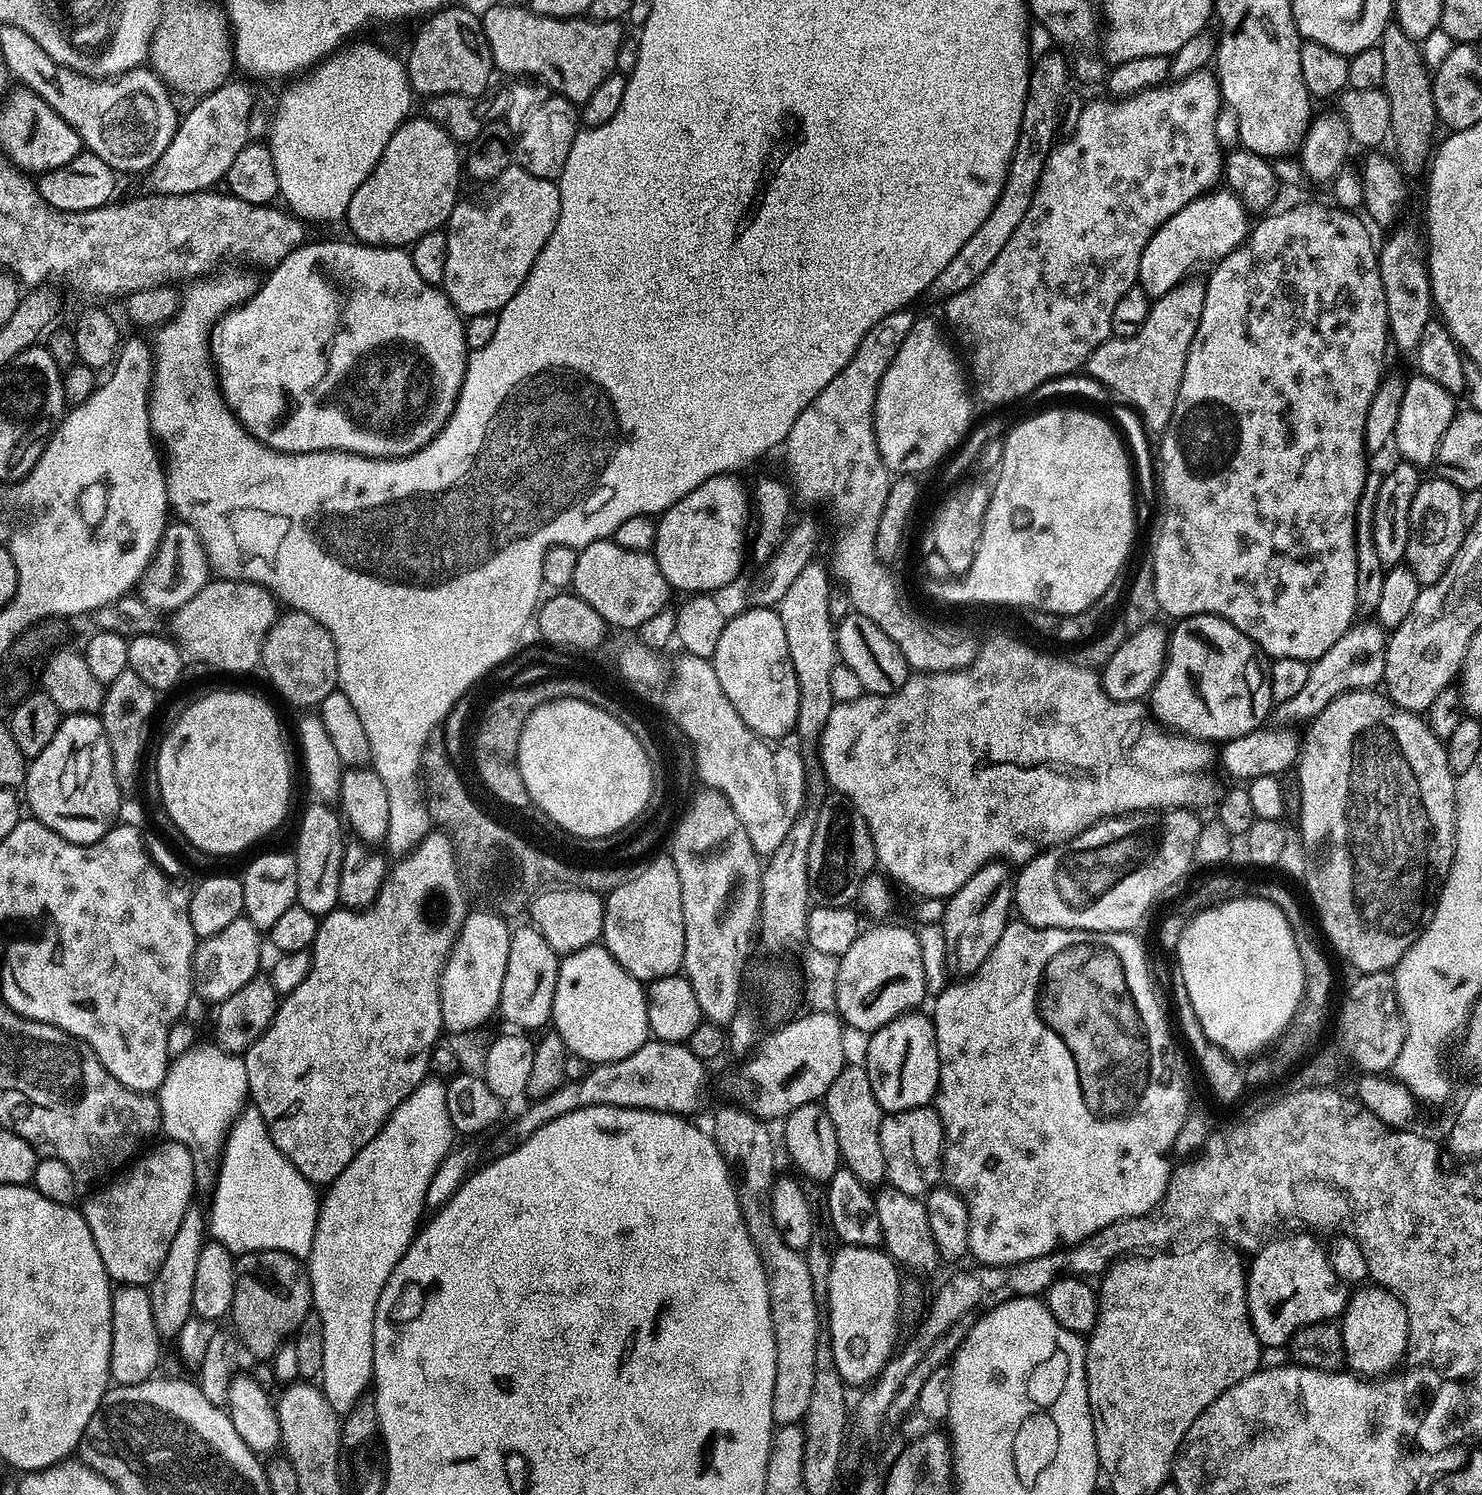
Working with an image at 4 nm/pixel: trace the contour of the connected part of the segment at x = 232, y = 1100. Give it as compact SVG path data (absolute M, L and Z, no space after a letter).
M198 1044L184 1055L175 1057L166 1078L156 1093L161 1131L190 1150L194 1159L197 1189L209 1191L215 1183L216 1163L223 1152L229 1126L245 1107L249 1088L246 1066L241 1055L222 1052L215 1044Z

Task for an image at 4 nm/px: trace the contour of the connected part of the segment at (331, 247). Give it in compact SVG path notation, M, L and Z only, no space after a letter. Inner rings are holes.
M348 240L305 242L295 248L265 275L268 277L262 280L252 297L224 313L212 325L210 360L228 409L249 434L275 452L353 452L381 458L409 456L431 442L454 410L470 351L464 340L464 320L443 290L435 284L422 282L418 270L414 270L411 255L404 248L374 248Z

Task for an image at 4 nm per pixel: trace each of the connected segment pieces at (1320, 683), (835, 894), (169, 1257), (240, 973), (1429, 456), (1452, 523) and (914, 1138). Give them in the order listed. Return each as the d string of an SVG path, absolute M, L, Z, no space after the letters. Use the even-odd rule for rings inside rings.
M1376 622L1370 624L1353 623L1352 627L1322 654L1322 658L1311 661L1308 669L1310 675L1306 678L1299 694L1294 698L1286 698L1286 702L1276 704L1270 713L1270 720L1276 726L1307 725L1315 716L1322 714L1334 698L1347 692L1362 692L1372 690L1384 679L1384 649L1386 647L1385 629Z
M828 794L824 798L816 812L816 829L810 842L808 899L815 906L847 908L859 901L862 882L873 875L877 867L876 851L870 830L855 806L839 794Z
M193 1206L182 1214L182 1223L174 1238L170 1241L170 1250L162 1262L162 1270L152 1279L150 1291L152 1294L152 1305L154 1306L154 1322L158 1326L161 1337L175 1338L182 1330L182 1326L194 1313L192 1303L194 1302L194 1273L198 1266L198 1254L202 1254L202 1246L206 1242L206 1212Z
M245 915L239 916L226 930L214 934L210 938L200 940L196 945L196 953L192 959L192 979L197 997L209 1000L212 1006L219 1006L234 990L242 990L246 982L250 982L261 971L260 968L260 936L261 929L254 926Z
M1419 374L1407 377L1402 394L1402 406L1398 406L1398 426L1394 430L1392 439L1394 449L1401 461L1415 464L1424 470L1426 466L1435 465L1438 454L1438 442L1442 442L1442 434L1446 434L1446 426L1455 418L1458 405L1457 397L1446 391L1434 378L1426 378Z
M1433 475L1431 479L1421 479L1418 490L1410 502L1408 545L1406 546L1406 554L1404 555L1408 569L1416 575L1421 586L1438 582L1438 578L1442 578L1442 574L1446 574L1446 566L1450 566L1454 554L1458 554L1458 546L1462 546L1466 531L1462 518L1462 502L1465 493L1461 492L1458 486L1454 486L1454 482L1446 482L1440 476Z
M935 1107L889 1112L880 1127L882 1156L886 1158L886 1180L904 1194L927 1197L944 1175L944 1127Z

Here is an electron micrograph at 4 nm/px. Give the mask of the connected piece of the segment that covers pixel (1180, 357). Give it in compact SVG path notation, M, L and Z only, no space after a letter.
M1189 278L1174 290L1170 290L1165 296L1155 297L1150 314L1142 326L1142 330L1138 330L1138 334L1110 338L1105 344L1098 346L1098 350L1094 350L1090 354L1086 365L1086 372L1089 372L1098 383L1105 384L1114 395L1124 399L1121 401L1125 405L1135 409L1140 419L1143 420L1145 429L1152 434L1163 434L1168 429L1168 423L1174 414L1188 351L1192 345L1194 334L1198 330L1198 322L1202 318L1206 284L1203 279L1196 279Z

